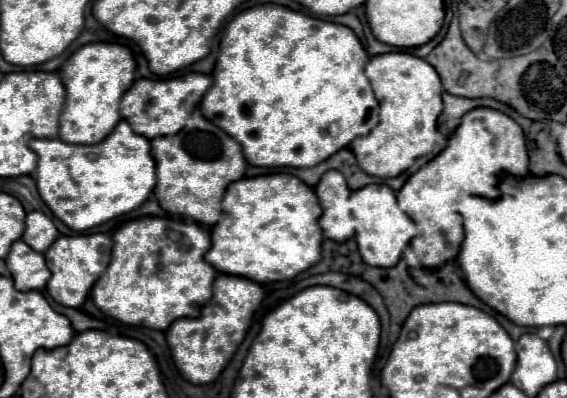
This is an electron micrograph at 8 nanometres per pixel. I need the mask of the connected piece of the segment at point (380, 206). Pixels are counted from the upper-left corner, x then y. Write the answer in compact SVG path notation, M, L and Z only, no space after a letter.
M366 185L350 195L356 219L356 243L362 259L372 267L394 267L406 245L418 235L414 221L398 207L396 193L388 185Z

